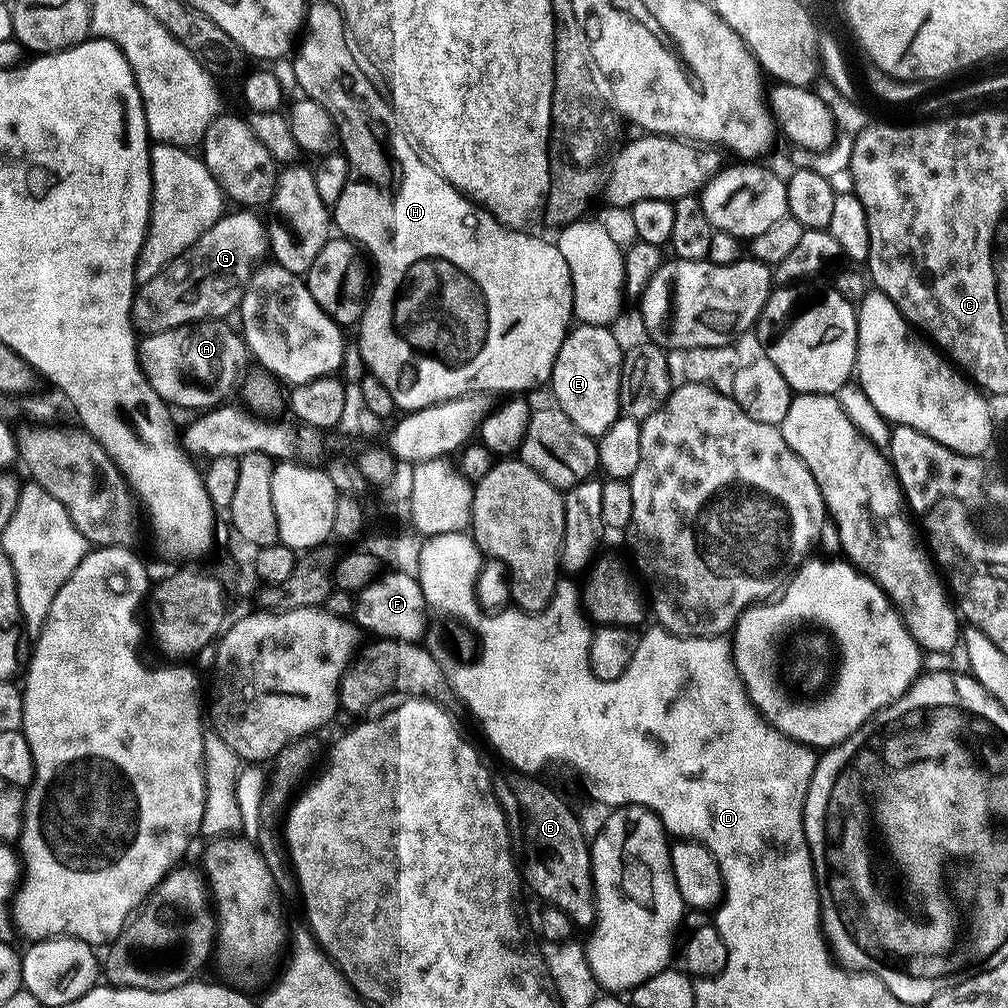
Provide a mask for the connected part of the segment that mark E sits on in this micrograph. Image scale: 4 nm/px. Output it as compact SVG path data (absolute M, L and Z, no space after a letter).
M580 324L573 327L562 342L558 350L558 358L552 367L550 389L552 388L552 396L556 399L553 400L555 407L561 408L566 418L570 418L574 426L578 426L578 430L582 430L587 436L593 438L606 434L606 430L610 430L610 426L622 415L620 411L620 367L624 361L625 349L620 348L612 331L611 327L603 328L593 324Z

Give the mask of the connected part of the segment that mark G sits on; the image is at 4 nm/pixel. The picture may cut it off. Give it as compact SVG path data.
M236 210L222 215L193 242L181 256L174 258L154 278L141 283L132 298L130 321L133 329L140 334L165 332L183 324L196 324L199 320L219 321L237 311L240 299L246 294L256 255L266 248L266 224L255 216L252 210Z

